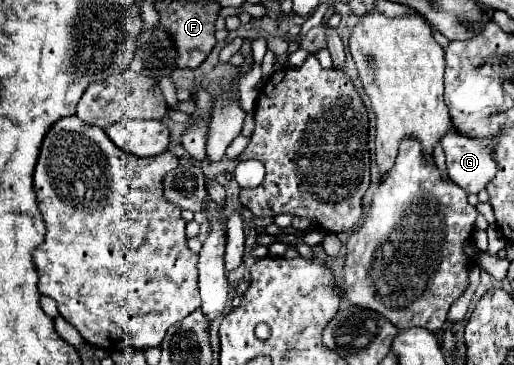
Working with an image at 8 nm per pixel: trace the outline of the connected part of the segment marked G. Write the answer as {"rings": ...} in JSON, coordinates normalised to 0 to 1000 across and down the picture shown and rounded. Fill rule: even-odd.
{"rings":[[[875,362],[860,378],[860,405],[879,499],[911,532],[930,532],[961,488],[965,444],[953,433],[957,395]]]}

